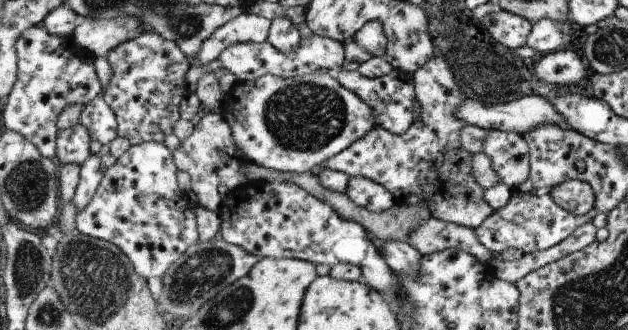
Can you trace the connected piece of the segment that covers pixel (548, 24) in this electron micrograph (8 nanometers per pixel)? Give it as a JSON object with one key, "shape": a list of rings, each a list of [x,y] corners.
{"shape":[[[541,19],[534,23],[529,33],[527,45],[533,48],[538,55],[560,51],[571,40],[571,22],[558,23],[551,19]]]}

